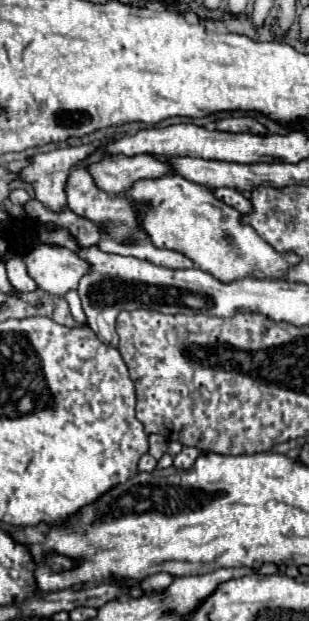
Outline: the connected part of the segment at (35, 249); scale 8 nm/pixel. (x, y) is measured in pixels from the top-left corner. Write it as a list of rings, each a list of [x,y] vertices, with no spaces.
[[[33,245],[19,257],[25,261],[27,273],[37,287],[59,297],[69,289],[77,289],[79,279],[89,271],[89,265],[65,247]]]

